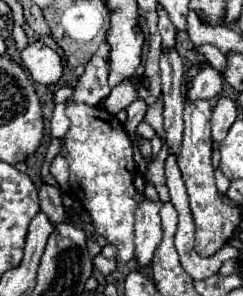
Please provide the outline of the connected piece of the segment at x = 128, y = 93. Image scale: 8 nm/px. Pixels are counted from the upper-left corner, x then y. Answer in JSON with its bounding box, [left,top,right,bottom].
[103,83,139,115]

